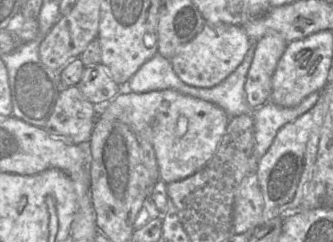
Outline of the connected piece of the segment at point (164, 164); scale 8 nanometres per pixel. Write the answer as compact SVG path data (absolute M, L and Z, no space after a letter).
M173 89L119 94L98 108L98 117L121 121L135 132L138 139L144 138L152 143L159 167L160 180L166 184L186 179L202 170L214 156L230 121L230 117L219 106Z

